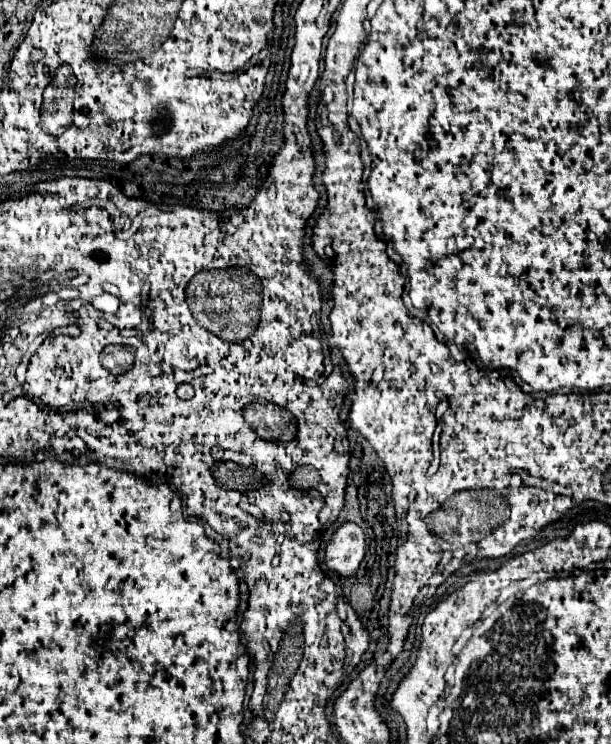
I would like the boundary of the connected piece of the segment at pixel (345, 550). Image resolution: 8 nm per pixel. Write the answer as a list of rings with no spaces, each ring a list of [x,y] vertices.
[[[343,524],[325,548],[325,564],[341,576],[353,576],[365,556],[365,538],[357,524]]]

